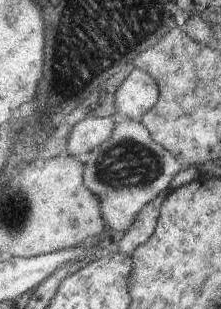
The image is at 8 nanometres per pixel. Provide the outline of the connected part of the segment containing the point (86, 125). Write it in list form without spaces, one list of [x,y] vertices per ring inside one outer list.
[[[88,117],[75,124],[68,134],[68,154],[77,157],[92,152],[100,144],[112,138],[117,118]]]

